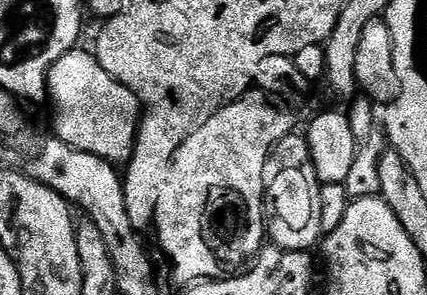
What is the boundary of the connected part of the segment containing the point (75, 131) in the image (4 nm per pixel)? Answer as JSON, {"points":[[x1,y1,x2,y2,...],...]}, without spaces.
{"points":[[75,46,50,67,48,100,54,103,53,135,57,139,81,152,96,154,115,166,129,161,142,119,142,105,136,93,100,66,93,51,85,52,82,46]]}

